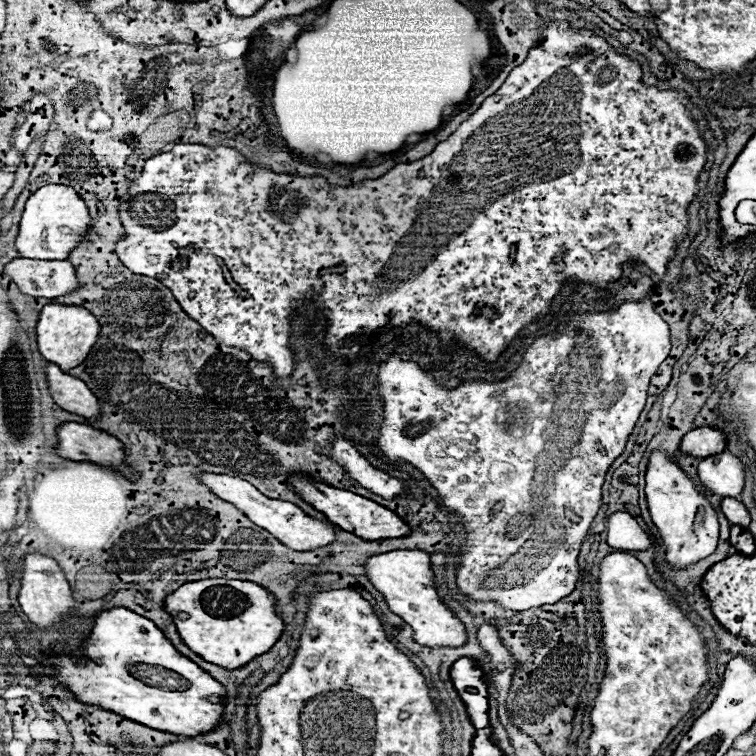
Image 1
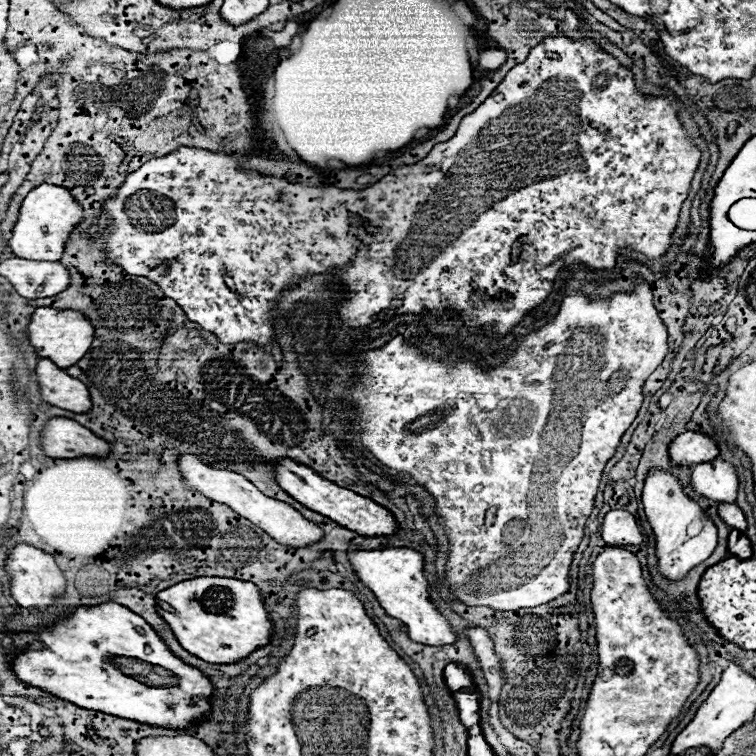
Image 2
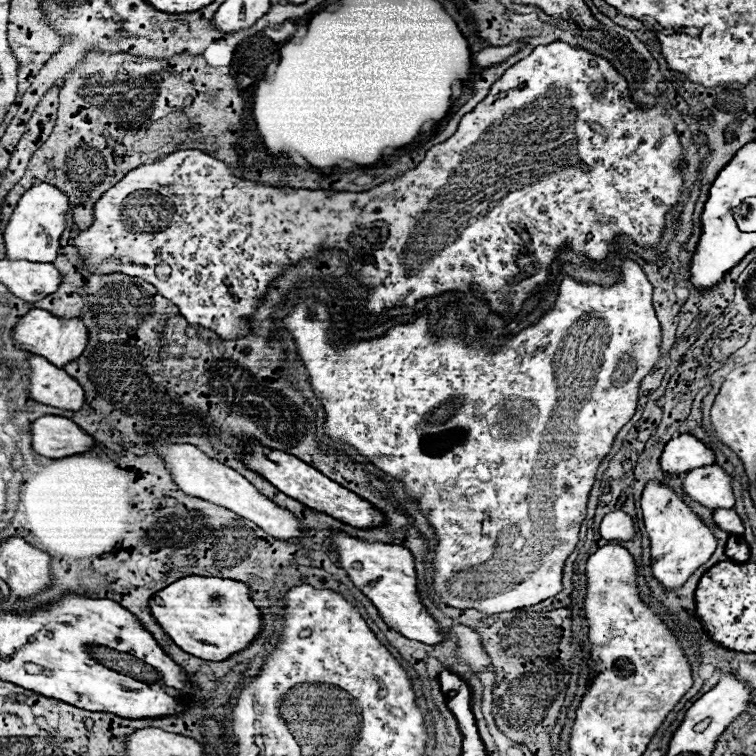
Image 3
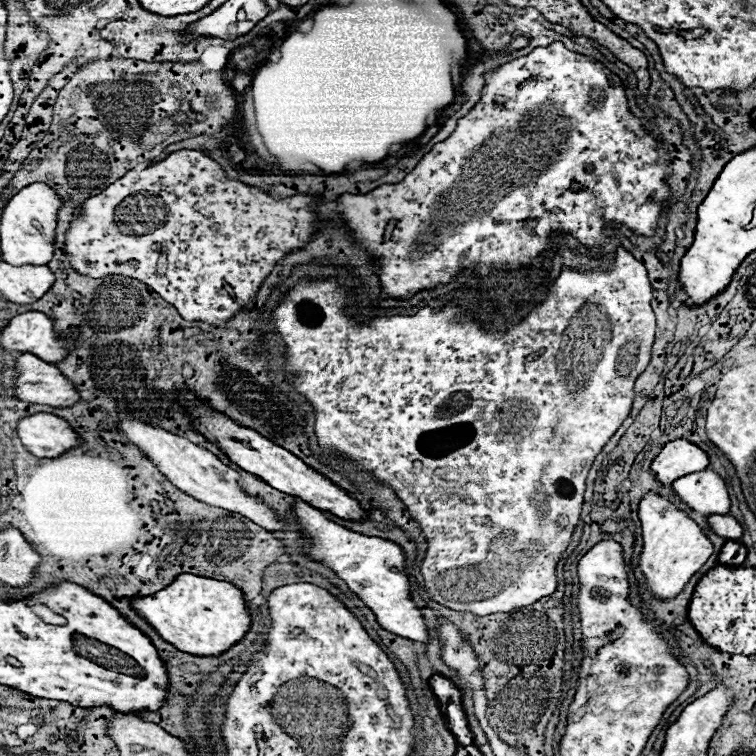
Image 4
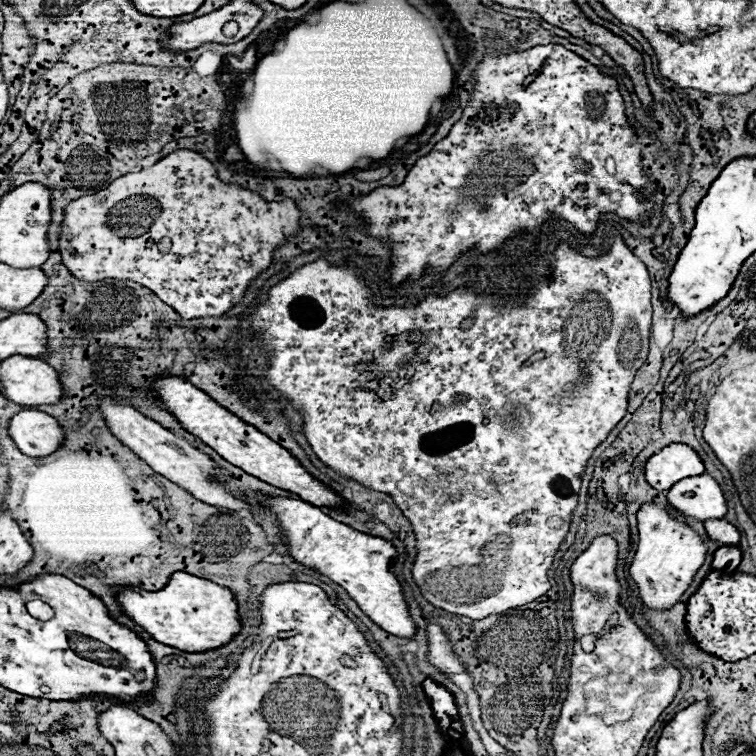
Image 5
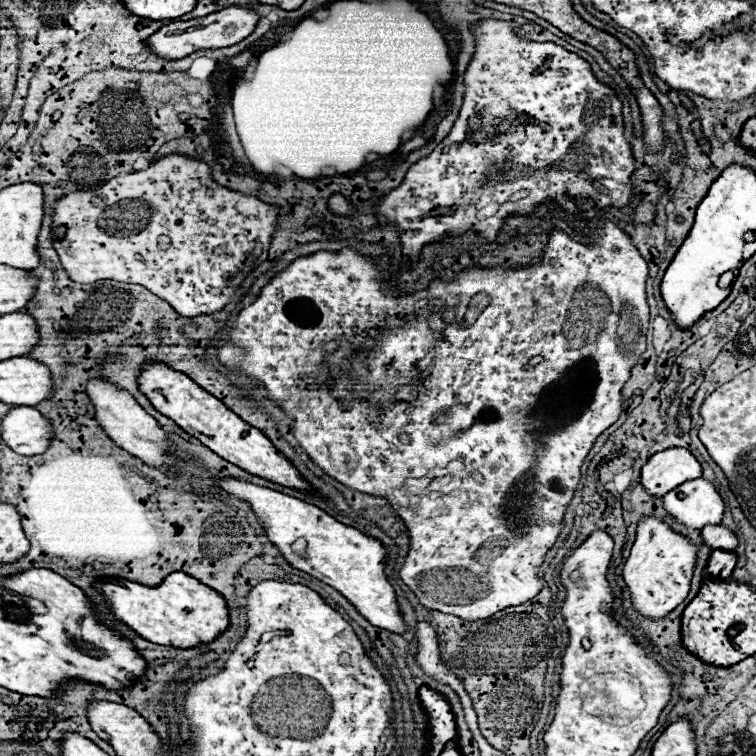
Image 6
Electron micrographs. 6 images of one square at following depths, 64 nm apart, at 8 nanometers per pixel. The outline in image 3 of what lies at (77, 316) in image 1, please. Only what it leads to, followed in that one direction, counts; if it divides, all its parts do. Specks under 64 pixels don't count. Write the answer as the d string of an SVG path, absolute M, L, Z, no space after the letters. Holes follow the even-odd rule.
M32 308L12 328L12 340L14 340L16 348L26 350L30 354L38 354L38 356L46 358L48 362L54 362L54 366L64 366L66 362L70 362L70 358L76 358L76 354L86 348L86 344L88 344L88 330L82 324L82 320L78 320L78 318L60 320L60 318L52 316L46 310Z

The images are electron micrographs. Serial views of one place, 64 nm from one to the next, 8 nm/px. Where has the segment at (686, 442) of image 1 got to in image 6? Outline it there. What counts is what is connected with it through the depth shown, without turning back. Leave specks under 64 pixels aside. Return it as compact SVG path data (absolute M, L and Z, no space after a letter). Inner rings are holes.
M668 448L656 452L640 468L640 484L652 498L662 498L682 482L700 476L700 462L686 448Z

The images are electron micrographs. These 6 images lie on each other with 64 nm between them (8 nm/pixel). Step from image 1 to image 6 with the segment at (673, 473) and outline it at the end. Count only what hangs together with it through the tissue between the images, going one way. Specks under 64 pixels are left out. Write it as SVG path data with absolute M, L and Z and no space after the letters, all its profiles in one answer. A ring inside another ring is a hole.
M656 516L644 518L638 524L636 542L622 570L622 580L630 592L632 608L648 620L666 618L680 602L686 600L690 592L690 578L696 562L696 552L698 552L696 544L676 534L660 518Z

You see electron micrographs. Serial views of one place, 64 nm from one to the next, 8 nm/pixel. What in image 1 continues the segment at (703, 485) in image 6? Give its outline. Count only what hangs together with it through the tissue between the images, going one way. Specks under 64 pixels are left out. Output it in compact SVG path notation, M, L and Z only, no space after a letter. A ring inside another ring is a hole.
M730 452L702 460L696 474L704 490L722 498L738 498L744 488L744 466Z

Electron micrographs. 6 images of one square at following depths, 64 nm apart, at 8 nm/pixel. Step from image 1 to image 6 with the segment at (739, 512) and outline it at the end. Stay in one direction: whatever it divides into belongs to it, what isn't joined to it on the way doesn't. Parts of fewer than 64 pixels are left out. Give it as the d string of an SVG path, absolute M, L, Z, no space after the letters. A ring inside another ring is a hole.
M722 524L702 528L702 530L700 530L700 536L702 536L704 544L710 546L712 550L726 550L726 552L732 552L732 550L738 546L738 540L736 540L734 532L730 532L730 530L724 528Z

